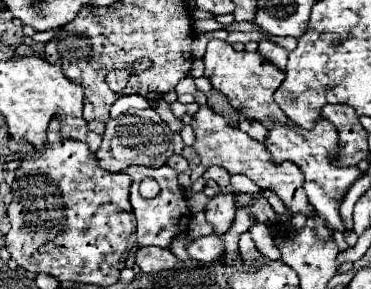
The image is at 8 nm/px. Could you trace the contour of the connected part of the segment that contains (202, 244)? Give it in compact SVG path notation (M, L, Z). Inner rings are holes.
M216 234L200 236L200 238L194 238L186 246L186 250L188 250L190 258L194 258L194 260L200 260L200 262L216 262L216 260L222 258L224 242Z

